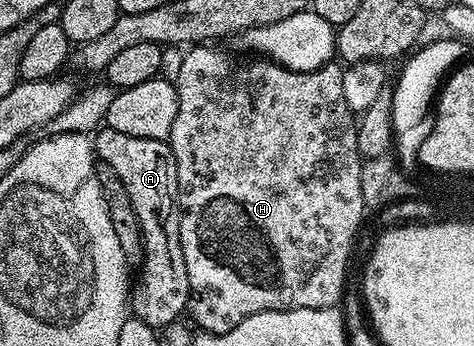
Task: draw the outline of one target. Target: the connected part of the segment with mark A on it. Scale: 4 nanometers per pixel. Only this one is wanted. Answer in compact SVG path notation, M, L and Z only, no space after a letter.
M105 126L96 133L95 156L104 167L115 170L141 223L145 257L141 260L141 277L138 280L136 277L131 284L132 315L154 330L163 329L176 321L189 303L189 279L181 249L181 209L177 203L177 167L173 152L164 140L135 138Z

